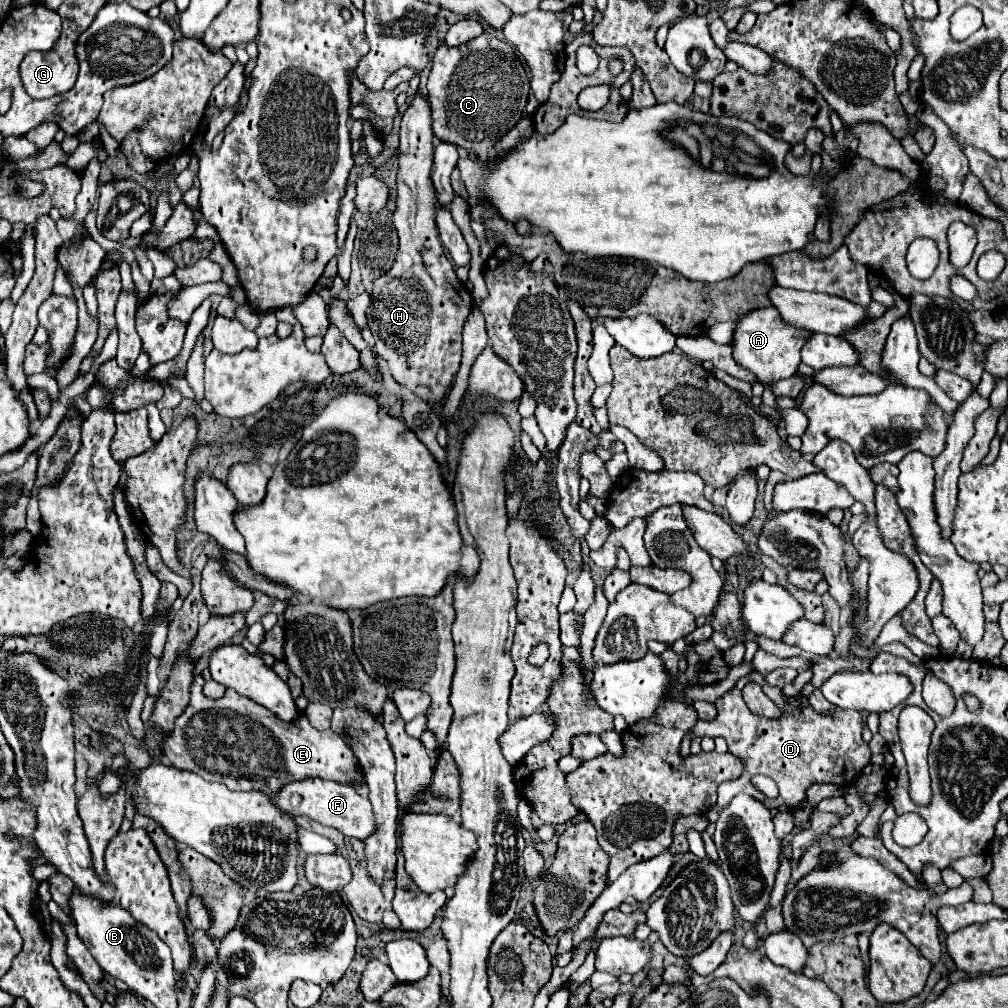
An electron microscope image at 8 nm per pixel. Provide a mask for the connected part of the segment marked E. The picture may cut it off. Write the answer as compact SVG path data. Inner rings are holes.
M195 674L191 684L191 700L181 716L177 716L177 724L173 726L173 732L169 734L169 740L163 744L163 754L169 758L169 762L181 770L191 770L199 776L203 776L207 782L219 782L225 784L229 790L259 790L259 792L275 792L281 786L285 786L291 780L301 778L327 778L341 784L365 784L363 774L357 770L359 760L355 754L347 748L345 740L337 736L333 730L319 732L315 730L309 720L301 714L297 720L285 722L273 712L269 712L265 706L253 702L251 698L239 696L233 690L227 690L223 698L211 700L203 694L203 676Z

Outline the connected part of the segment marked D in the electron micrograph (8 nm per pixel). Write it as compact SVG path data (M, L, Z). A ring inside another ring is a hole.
M757 672L747 674L741 678L733 690L729 690L725 696L721 696L717 702L717 718L703 722L697 720L693 726L693 734L697 736L723 736L727 740L729 752L739 756L745 762L745 772L735 782L725 782L719 786L719 800L709 810L707 818L709 822L717 820L717 812L729 804L729 800L739 794L757 794L757 788L753 786L751 778L757 774L765 774L775 780L779 786L779 802L771 802L765 798L767 808L779 808L779 806L791 806L797 808L805 800L805 790L813 782L829 782L837 786L849 786L869 764L871 752L869 746L863 742L863 716L857 710L837 710L835 718L817 714L809 704L807 698L801 694L795 698L789 698L789 702L783 702L783 692L775 686L767 686L765 678ZM751 682L757 682L763 692L773 700L773 704L781 710L779 718L765 718L759 714L753 714L747 704L743 702L743 688Z

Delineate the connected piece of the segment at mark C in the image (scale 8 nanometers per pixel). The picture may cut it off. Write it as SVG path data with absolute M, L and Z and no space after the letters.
M483 32L455 48L439 46L425 86L433 108L435 136L473 152L479 160L485 160L503 134L519 122L529 96L529 80L517 54L513 50L491 50L489 38Z

